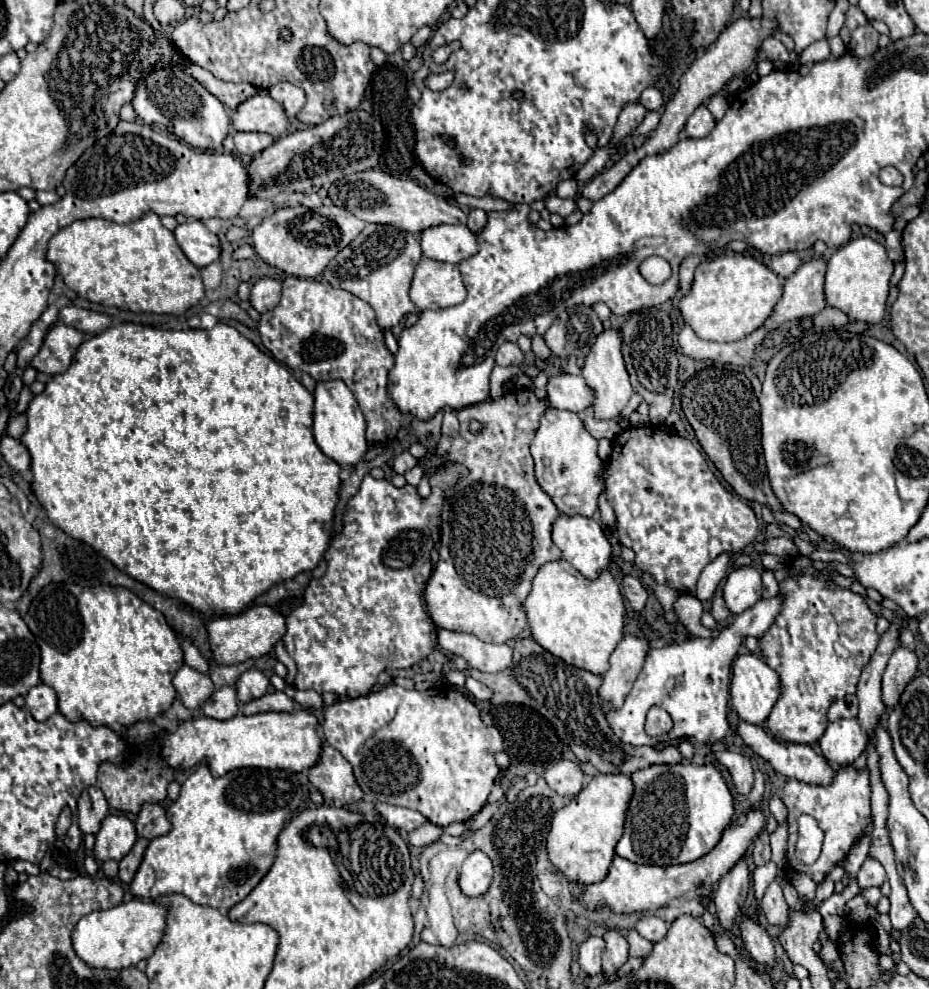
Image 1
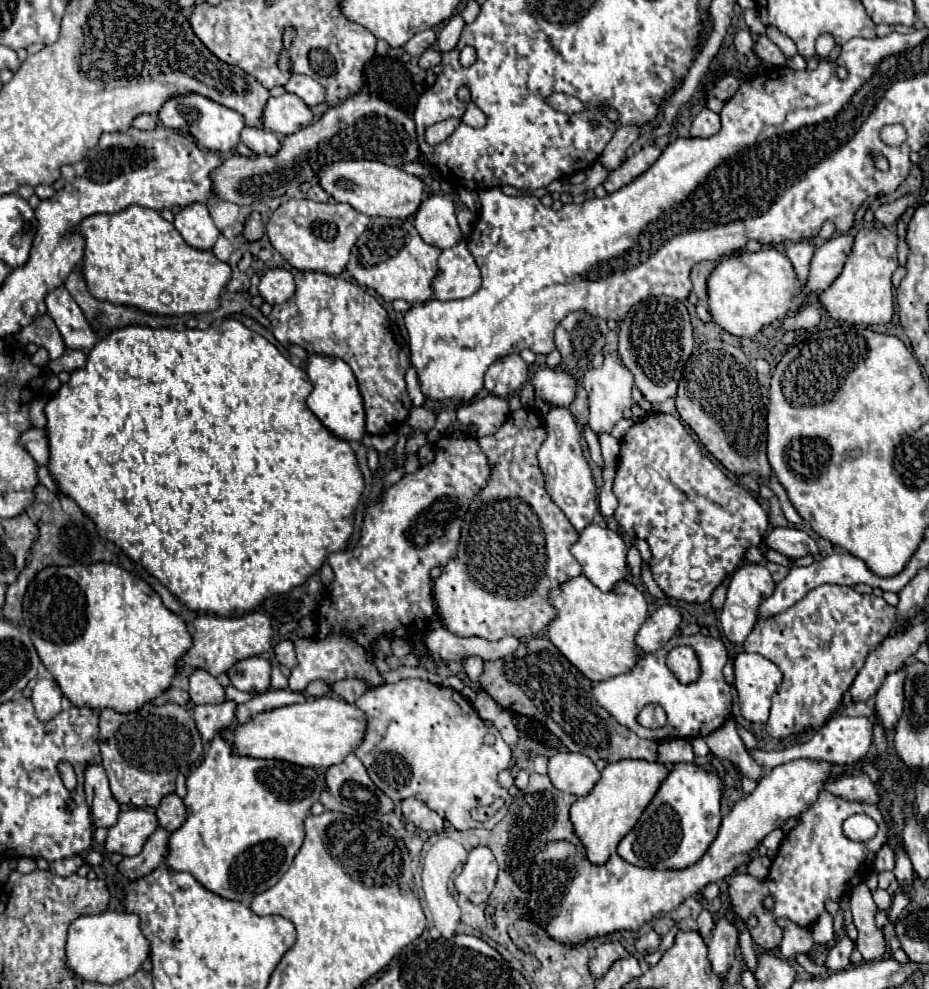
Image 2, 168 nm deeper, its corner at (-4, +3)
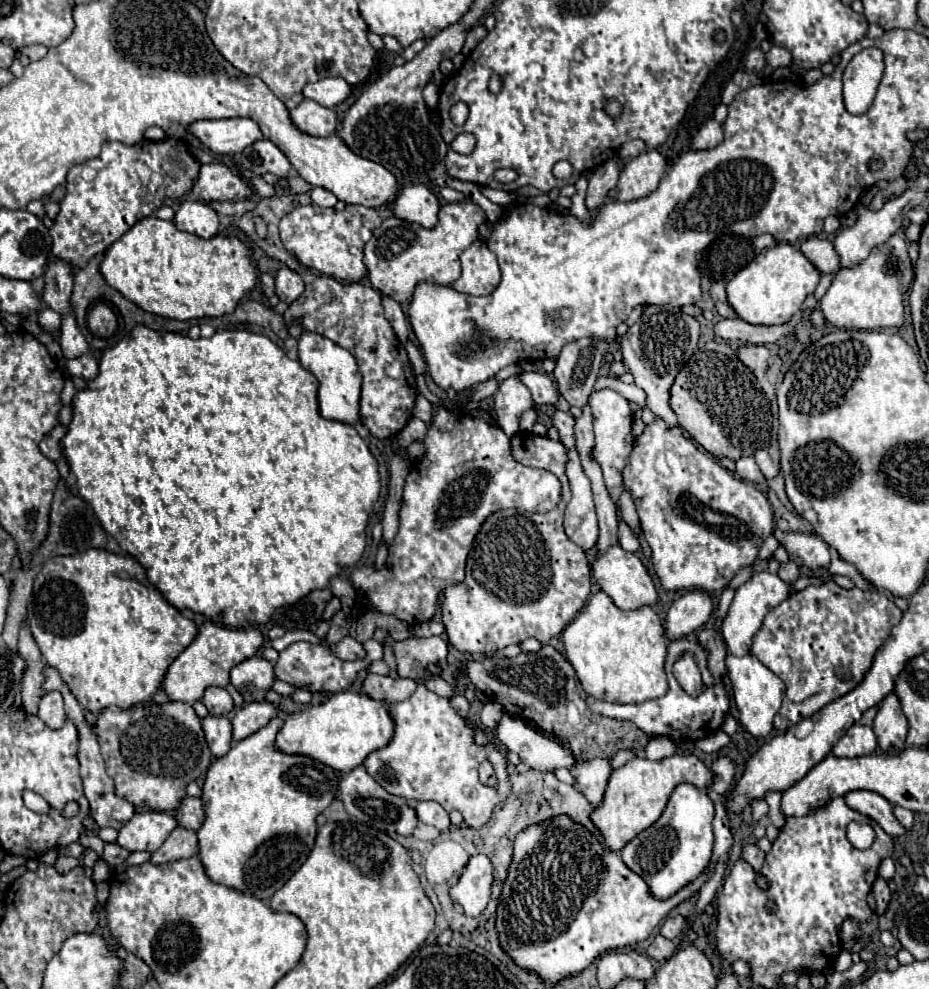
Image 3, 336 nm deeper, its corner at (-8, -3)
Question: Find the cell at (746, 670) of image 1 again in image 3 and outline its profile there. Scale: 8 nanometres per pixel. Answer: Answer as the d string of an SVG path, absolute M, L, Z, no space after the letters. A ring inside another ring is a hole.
M753 654L747 656L727 656L727 674L733 686L733 700L739 710L739 722L747 728L747 732L755 738L765 738L773 728L773 718L781 708L781 700L785 694L785 684L779 676L775 676L767 666L763 666Z

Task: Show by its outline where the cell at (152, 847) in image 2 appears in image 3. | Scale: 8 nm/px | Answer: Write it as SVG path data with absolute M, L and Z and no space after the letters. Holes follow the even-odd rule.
M177 826L169 838L163 842L163 846L153 852L151 862L175 862L181 858L191 858L199 854L199 842L197 842L197 832L187 830L183 826Z

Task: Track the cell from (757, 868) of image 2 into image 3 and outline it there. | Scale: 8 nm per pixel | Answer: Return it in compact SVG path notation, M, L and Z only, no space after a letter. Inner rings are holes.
M747 844L743 850L741 850L741 856L743 856L743 860L747 860L755 872L759 872L761 870L761 866L763 866L763 858L765 858L765 852L759 848L759 846L755 846L755 844Z

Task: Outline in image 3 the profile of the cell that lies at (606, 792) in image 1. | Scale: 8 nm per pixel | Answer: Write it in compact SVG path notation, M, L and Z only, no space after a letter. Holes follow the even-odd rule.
M673 754L661 760L647 760L637 756L611 774L603 804L595 808L591 820L601 830L607 848L621 850L639 832L643 832L645 828L649 828L653 822L659 820L677 784L689 782L703 790L703 788L711 788L713 780L715 780L715 774L705 766L701 758L693 754Z

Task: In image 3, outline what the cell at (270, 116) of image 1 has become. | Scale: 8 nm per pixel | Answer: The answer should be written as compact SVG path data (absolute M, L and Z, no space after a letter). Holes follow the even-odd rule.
M303 100L295 110L291 110L291 118L299 130L313 136L333 136L339 126L337 114L315 100Z

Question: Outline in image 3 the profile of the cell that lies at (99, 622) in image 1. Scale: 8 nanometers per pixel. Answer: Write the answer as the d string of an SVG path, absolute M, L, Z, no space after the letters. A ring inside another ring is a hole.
M89 548L83 554L53 556L49 558L33 584L33 596L29 602L29 622L33 638L37 640L43 660L57 668L65 678L75 698L89 712L99 712L107 706L131 708L139 702L149 702L151 696L161 688L169 664L193 642L197 626L175 610L157 590L149 584L145 568L133 558L113 554L99 548ZM135 568L135 574L133 570ZM141 568L141 572L137 572ZM123 570L123 572L119 572ZM49 606L49 614L43 608Z

